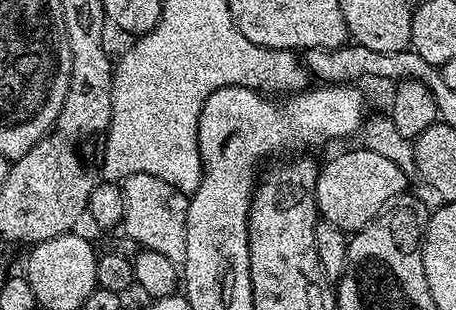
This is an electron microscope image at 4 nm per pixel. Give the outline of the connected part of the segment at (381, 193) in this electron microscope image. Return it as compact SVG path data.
M365 148L346 150L318 171L316 204L321 221L336 224L336 228L357 232L367 226L395 201L397 194L405 195L408 176L392 160Z

